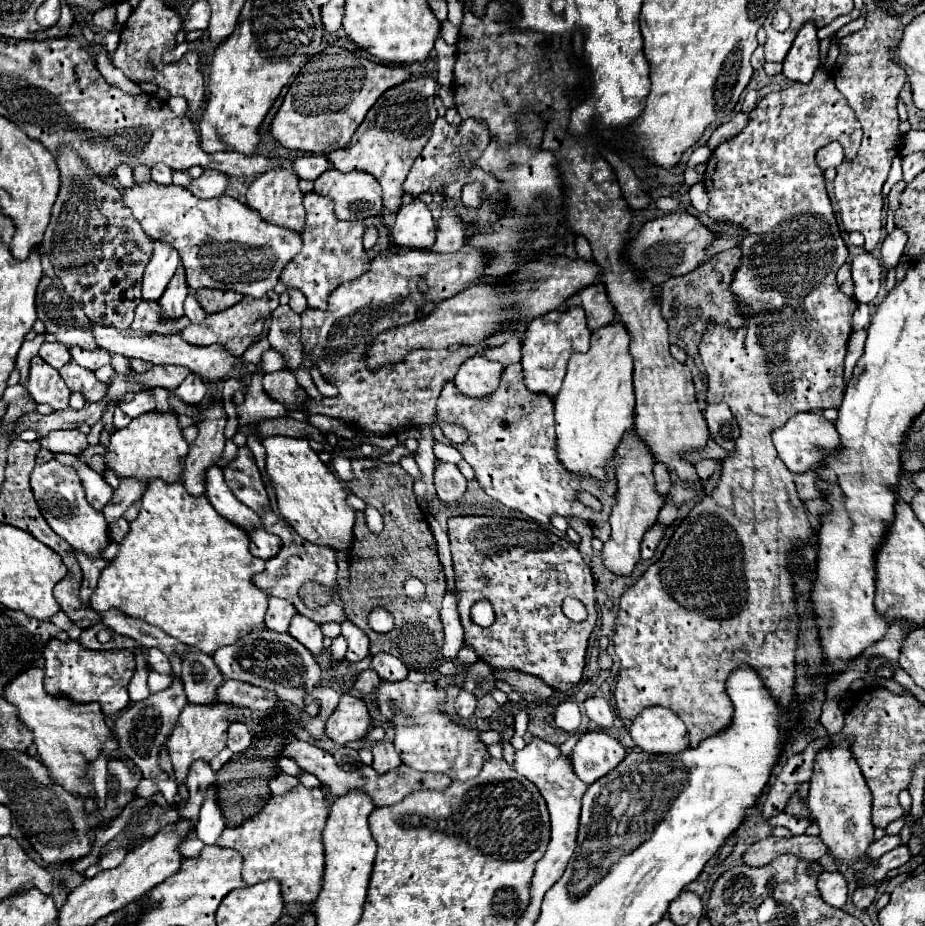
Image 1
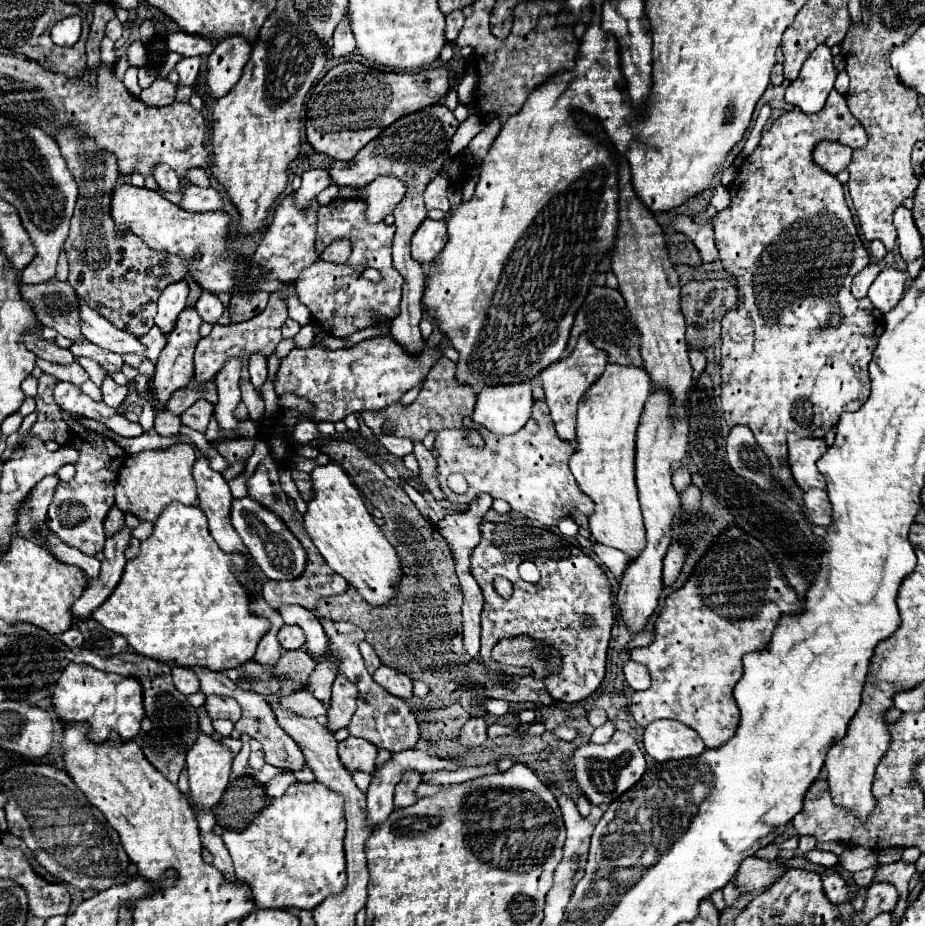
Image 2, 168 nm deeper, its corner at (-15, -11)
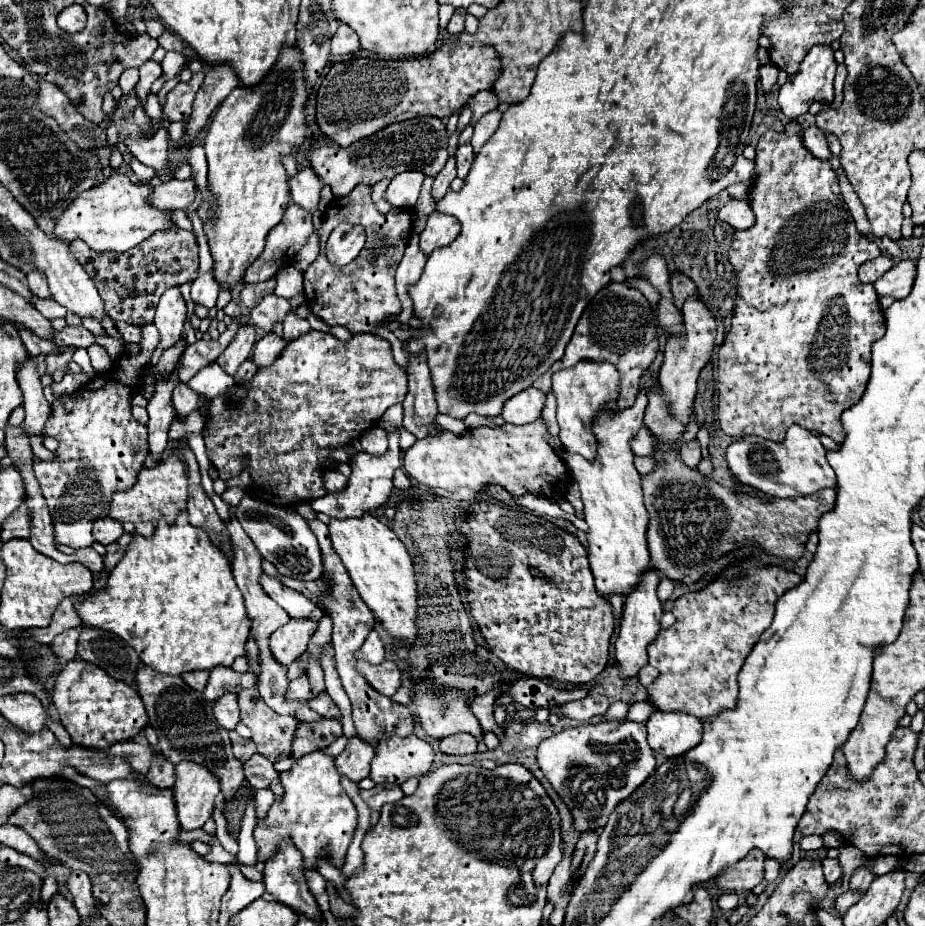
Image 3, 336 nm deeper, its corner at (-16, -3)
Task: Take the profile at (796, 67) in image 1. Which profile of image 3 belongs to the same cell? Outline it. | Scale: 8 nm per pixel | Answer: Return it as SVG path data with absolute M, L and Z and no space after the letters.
M816 44L808 56L802 60L794 80L790 78L782 88L780 88L780 94L778 94L778 102L780 102L780 108L782 112L786 114L786 118L794 120L802 114L808 112L810 104L816 102L816 100L826 100L826 102L832 102L834 100L834 74L836 74L836 60L834 60L834 50L826 44Z

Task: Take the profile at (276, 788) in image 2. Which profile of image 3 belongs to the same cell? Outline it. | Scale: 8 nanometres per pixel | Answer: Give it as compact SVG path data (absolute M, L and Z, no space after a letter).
M268 788L256 790L254 802L256 802L256 810L258 812L264 812L264 808L270 808L270 804L274 802L274 792L268 792Z

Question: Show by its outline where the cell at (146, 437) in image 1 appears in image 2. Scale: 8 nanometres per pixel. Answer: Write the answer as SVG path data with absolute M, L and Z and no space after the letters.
M173 444L167 450L155 450L155 452L139 452L131 454L117 478L117 488L115 488L115 504L119 506L121 512L131 512L139 520L155 522L161 514L161 510L177 500L185 506L193 506L197 502L197 490L195 490L195 480L191 476L191 468L197 460L195 448L191 444Z

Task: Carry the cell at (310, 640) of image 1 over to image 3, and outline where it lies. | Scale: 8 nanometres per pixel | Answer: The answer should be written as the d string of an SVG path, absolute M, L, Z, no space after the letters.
M264 574L260 578L260 584L264 586L266 594L290 614L290 618L318 622L324 616L324 612L314 602L310 602L302 592L286 588L278 578L270 578Z

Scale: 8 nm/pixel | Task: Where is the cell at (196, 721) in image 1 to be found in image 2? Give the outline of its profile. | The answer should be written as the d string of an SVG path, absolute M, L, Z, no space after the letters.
M201 732L197 744L187 752L187 778L191 804L197 810L211 810L225 792L231 778L233 754L221 742Z

